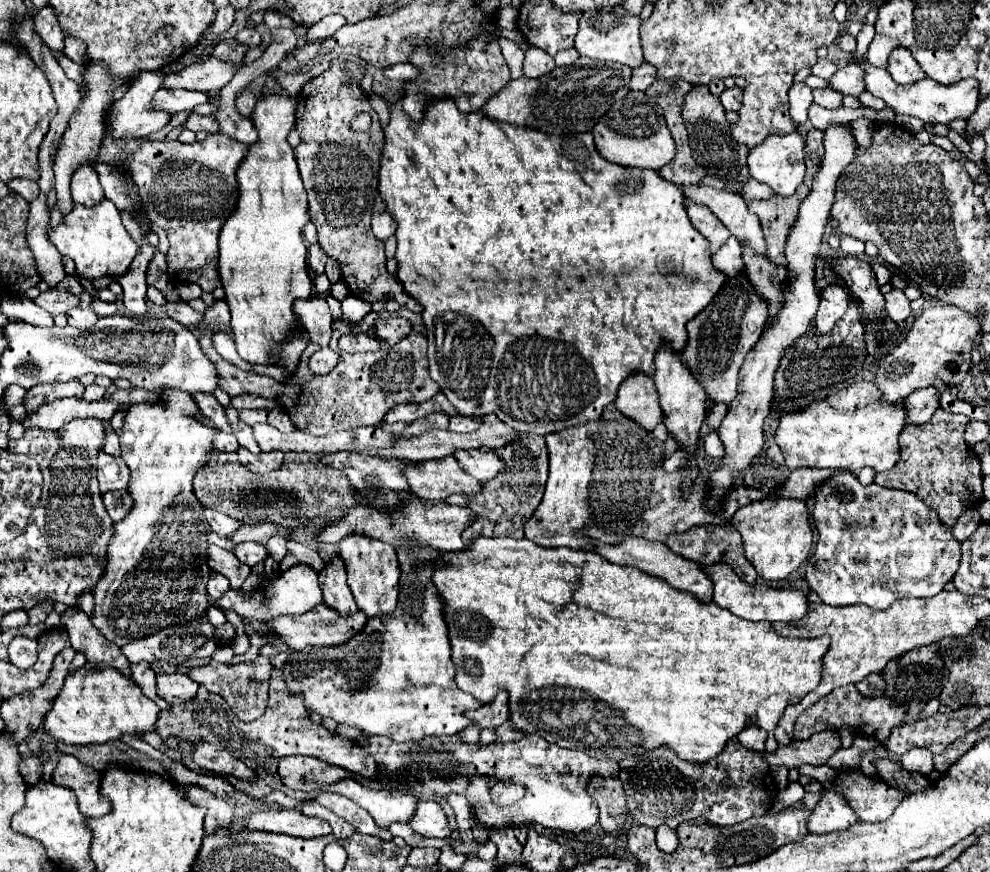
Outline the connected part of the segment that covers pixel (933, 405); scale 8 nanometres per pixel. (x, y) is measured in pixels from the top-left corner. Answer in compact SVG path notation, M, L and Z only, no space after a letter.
M928 386L920 392L914 392L906 400L908 424L924 424L940 408L940 392L934 386Z

